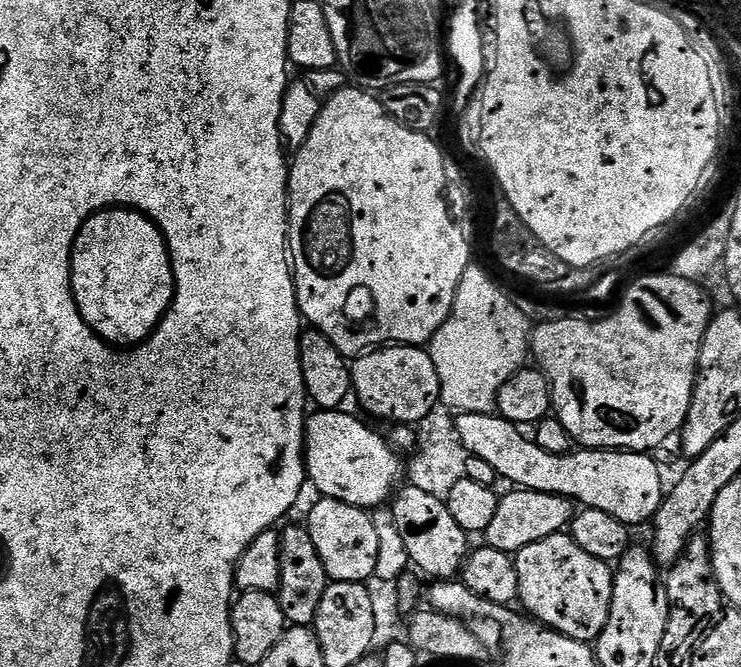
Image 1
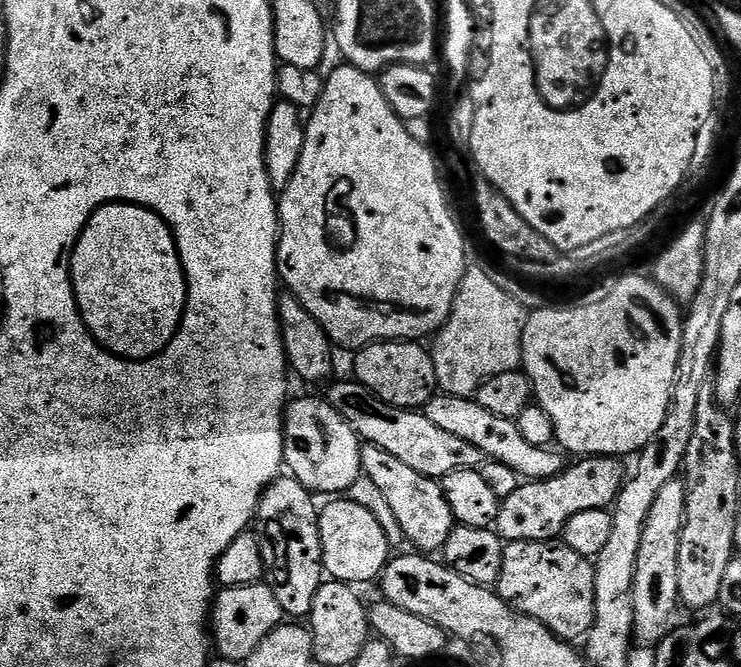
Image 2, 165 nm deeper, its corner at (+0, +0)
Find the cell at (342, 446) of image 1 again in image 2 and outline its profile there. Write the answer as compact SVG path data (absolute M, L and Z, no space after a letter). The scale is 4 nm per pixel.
M308 396L305 400L295 400L296 399L293 399L291 403L287 405L284 414L284 463L287 471L290 473L293 480L297 480L303 488L307 488L308 491L313 494L319 494L319 492L332 492L328 494L347 493L348 488L362 475L360 471L360 450L362 441L360 437L356 435L356 431L350 426L350 422L346 422L346 418L342 418L342 414L338 410L334 410L334 406L328 404L327 399L320 398L320 400L315 400L314 397Z

